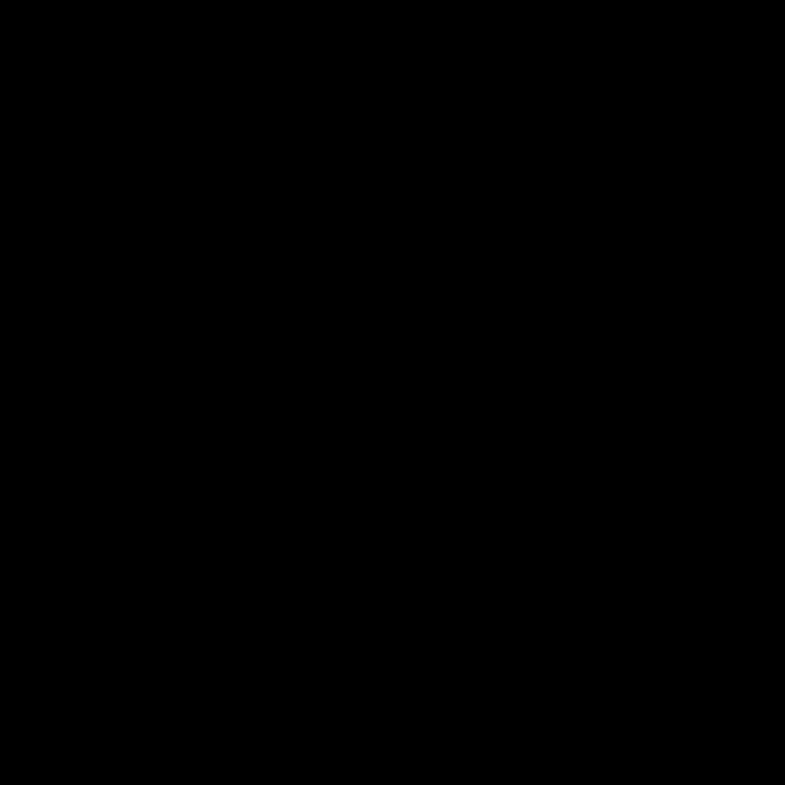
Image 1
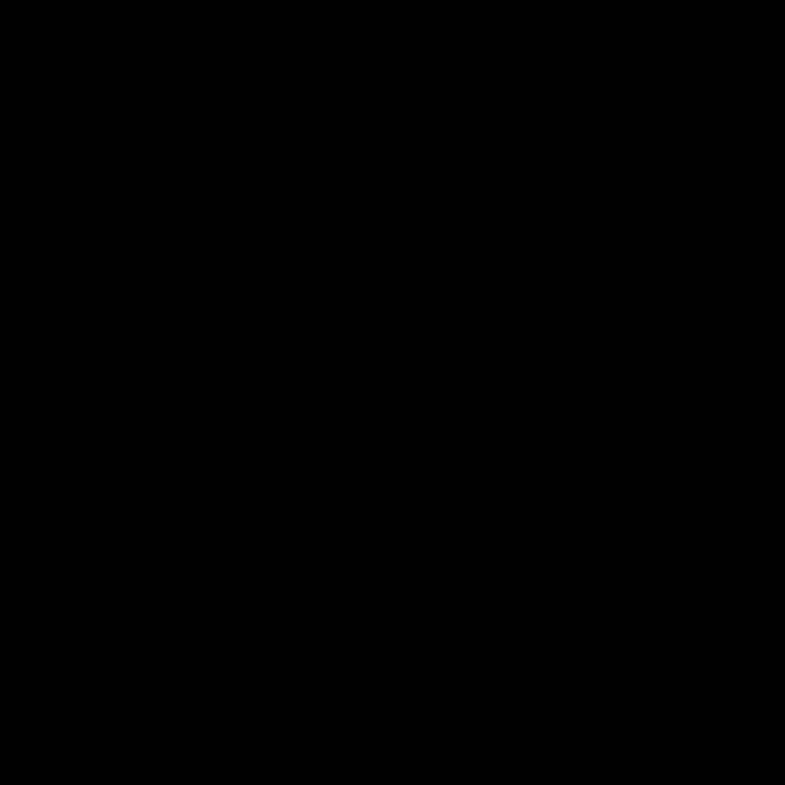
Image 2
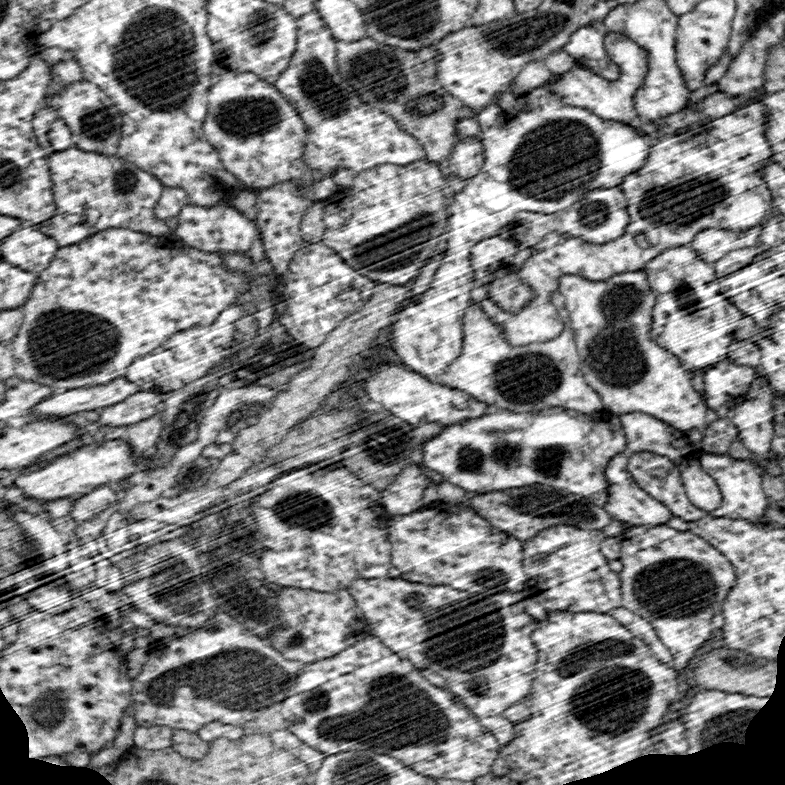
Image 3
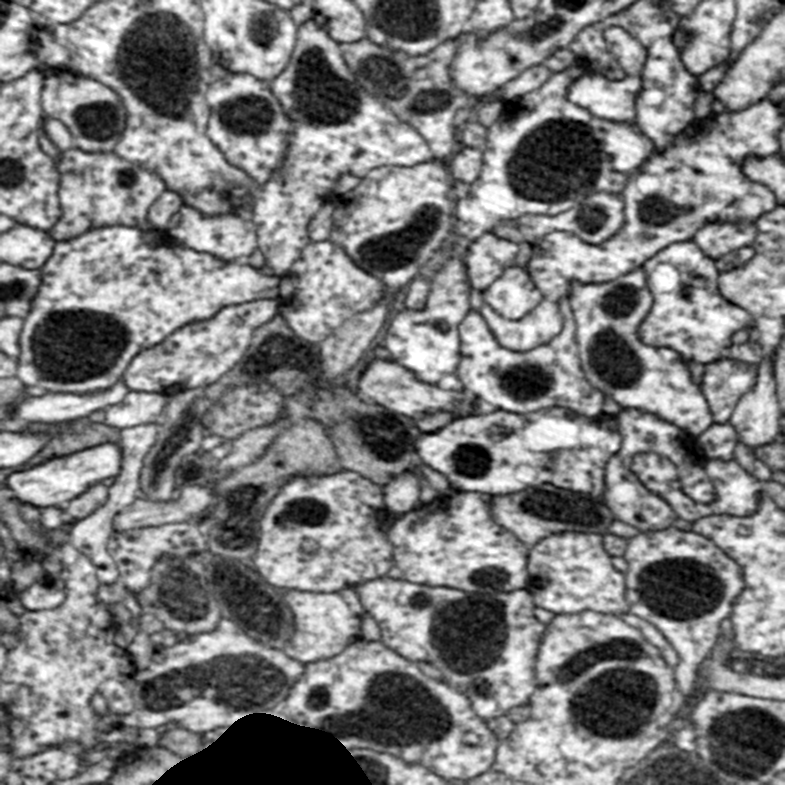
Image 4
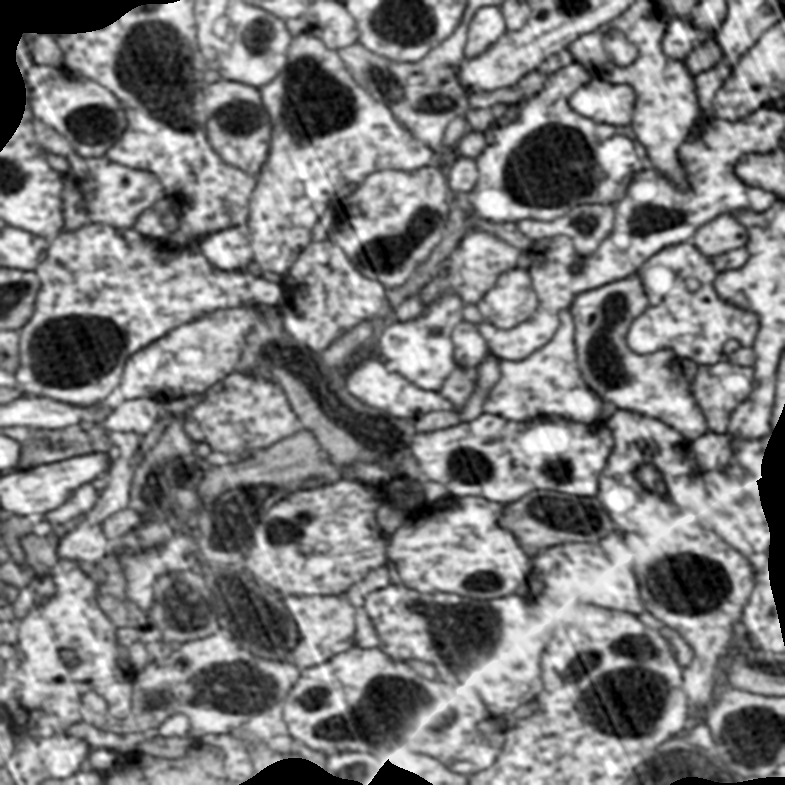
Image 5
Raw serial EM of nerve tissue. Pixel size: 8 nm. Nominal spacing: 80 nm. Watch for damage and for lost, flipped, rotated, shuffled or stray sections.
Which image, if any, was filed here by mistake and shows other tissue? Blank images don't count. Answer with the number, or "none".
none

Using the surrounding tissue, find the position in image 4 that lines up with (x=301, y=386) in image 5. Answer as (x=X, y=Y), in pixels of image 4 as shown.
(x=307, y=382)

